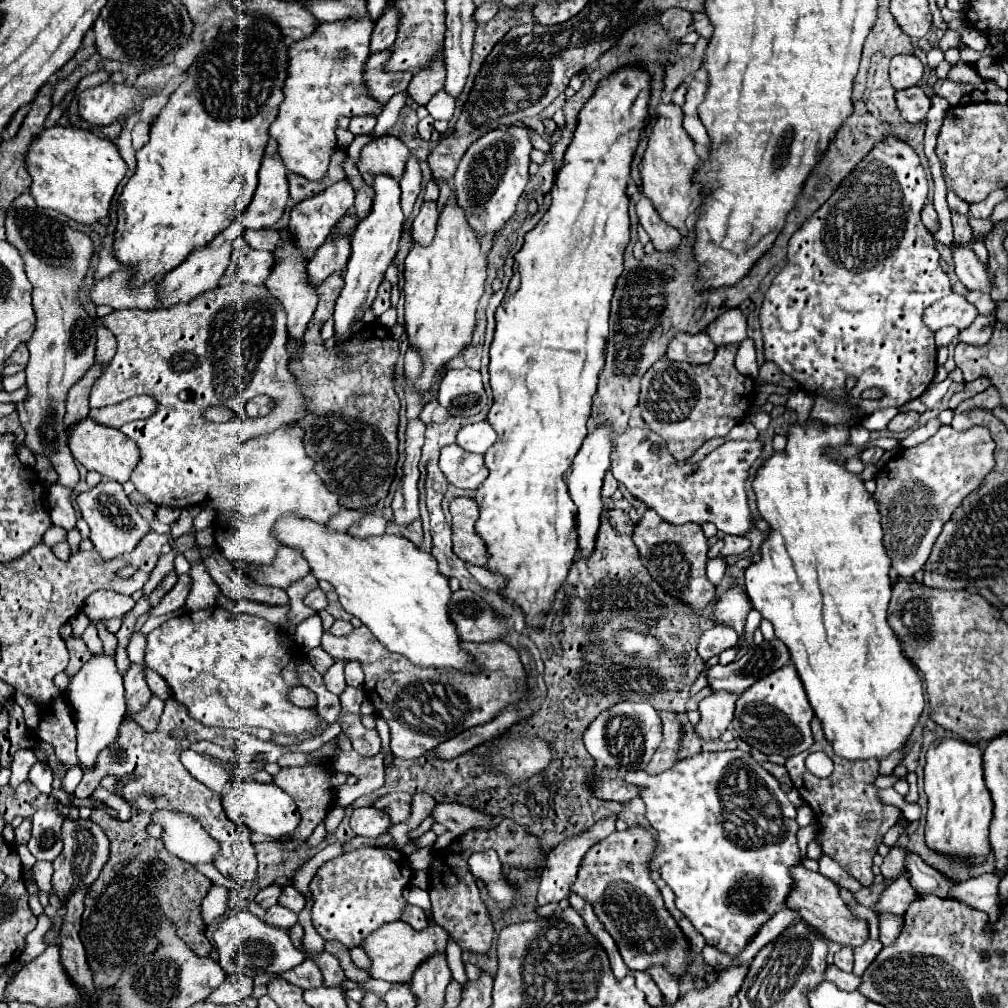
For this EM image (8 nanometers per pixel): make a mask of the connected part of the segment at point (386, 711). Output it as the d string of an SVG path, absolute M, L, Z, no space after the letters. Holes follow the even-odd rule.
M325 610L319 611L318 615L324 628L320 646L336 662L360 662L366 676L364 692L374 704L376 716L384 718L390 726L390 750L398 758L410 758L412 752L430 752L432 748L436 748L436 744L442 744L472 726L490 722L500 714L500 710L524 696L524 666L518 658L518 652L504 642L460 644L464 652L468 652L476 660L476 666L480 668L480 672L476 674L452 668L420 668L408 658L388 652L388 648L384 648L366 626L354 628L344 638L336 638L328 634L335 621L334 617ZM426 726L430 726L430 732L426 730Z

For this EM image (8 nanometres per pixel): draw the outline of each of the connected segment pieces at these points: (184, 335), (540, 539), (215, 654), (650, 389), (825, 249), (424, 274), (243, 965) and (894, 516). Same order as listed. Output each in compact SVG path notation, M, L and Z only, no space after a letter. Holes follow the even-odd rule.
M232 280L224 286L200 294L184 306L160 312L114 310L102 316L98 322L116 336L118 350L110 366L104 370L104 376L100 376L90 390L90 408L118 404L120 400L136 394L150 394L158 400L156 412L150 418L144 418L140 422L128 422L120 428L120 432L136 440L142 452L142 460L132 472L130 480L134 482L140 494L144 494L152 502L158 502L160 506L186 508L216 498L220 490L218 466L224 456L236 452L236 448L240 448L244 440L274 432L276 428L300 420L304 416L304 400L300 386L288 372L288 330L284 306L266 288L256 288L252 284ZM258 394L268 394L276 400L276 406L264 418L250 418L246 414L246 402ZM210 406L230 408L234 412L232 420L222 424L212 424L204 420L204 412Z
M638 66L620 68L600 82L596 94L578 116L578 128L550 192L552 204L538 226L524 236L524 246L514 256L514 276L508 292L496 310L496 334L490 346L490 386L494 402L486 420L498 438L484 454L490 476L476 490L480 510L476 534L484 540L488 550L486 570L506 578L500 596L508 604L518 606L524 612L526 624L532 628L544 626L544 614L552 608L552 600L568 576L576 550L580 550L582 558L588 558L596 546L600 528L600 490L604 474L610 468L612 426L596 426L594 432L588 434L586 422L590 418L598 374L604 368L610 300L616 280L622 274L624 248L630 242L626 184L640 130L648 118L648 96L650 76Z
M212 606L212 608L206 608L206 610L198 610L198 612L184 612L182 616L164 622L160 628L156 628L154 632L148 634L148 646L146 646L146 664L148 664L148 668L156 670L168 682L168 686L172 688L172 698L186 706L188 716L192 716L194 720L202 722L204 726L216 726L216 728L262 726L262 728L272 730L274 734L300 734L300 732L318 730L318 724L320 724L318 714L314 710L310 710L310 708L298 708L298 706L290 704L288 698L286 698L286 694L294 686L300 686L298 674L296 674L296 662L300 662L300 660L302 658L298 658L298 652L294 652L292 648L284 648L282 646L282 634L272 624L268 624L266 620L256 618L256 616L236 616L236 614L232 614L232 612L224 610L224 608L218 608L218 606Z
M738 344L720 346L716 350L716 358L710 364L702 364L702 366L692 366L688 362L670 362L666 358L662 358L644 374L642 392L640 392L642 418L650 430L654 430L656 434L660 434L664 438L670 454L676 460L690 458L710 438L726 436L736 424L740 424L744 420L746 410L750 412L750 408L754 404L754 380L748 376L742 376L734 368L736 350L738 350Z
M884 136L884 140L876 142L872 152L868 152L868 156L864 156L864 160L848 174L848 178L844 178L844 182L840 182L840 188L836 188L836 192L822 204L822 208L816 210L802 224L802 228L798 228L794 232L794 236L790 238L790 244L788 244L788 264L774 278L772 286L768 288L768 292L764 296L764 304L760 308L760 324L762 324L766 360L774 362L784 374L792 376L802 386L802 390L812 394L812 396L824 396L828 400L848 400L852 406L858 408L854 412L854 418L858 418L858 422L864 420L866 416L870 416L872 412L880 410L880 408L888 408L888 406L900 408L902 404L922 396L924 390L930 386L934 374L936 374L934 332L924 326L922 314L934 300L948 296L952 292L952 288L950 288L948 276L940 268L940 254L936 250L936 242L934 242L932 234L928 232L928 228L924 228L924 224L920 220L920 210L926 204L926 196L928 196L928 180L926 180L924 168L920 166L918 154L912 150L910 144L902 142L900 138ZM900 220L906 220L904 230L902 230L902 238L900 238ZM850 374L854 374L858 378L858 384L848 392L844 382ZM866 388L880 388L880 390L886 392L886 396L882 400L862 400L860 394Z
M452 196L440 214L432 244L428 248L414 244L408 252L408 268L404 268L408 344L422 352L426 362L420 384L416 384L416 388L424 392L424 404L432 400L430 390L436 384L438 372L472 342L476 306L484 292L484 280L486 256L482 254L482 244L476 240L476 232L468 226L464 210Z
M238 912L236 916L224 918L212 936L216 948L218 948L218 964L226 974L242 972L246 976L256 974L282 974L294 966L298 966L306 956L294 948L294 944L288 938L288 932L268 926L264 920L250 912Z
M942 426L936 436L914 448L904 448L900 456L890 458L888 464L878 470L876 492L872 496L880 508L884 548L900 578L914 576L926 564L944 522L948 522L962 500L982 484L992 466L994 440L986 428L956 432L952 426Z

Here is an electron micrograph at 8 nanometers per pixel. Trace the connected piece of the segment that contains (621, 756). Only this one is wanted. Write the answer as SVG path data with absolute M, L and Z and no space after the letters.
M618 702L612 708L600 712L600 716L596 716L596 720L592 720L592 724L588 724L588 728L584 730L584 744L590 756L594 760L600 760L608 768L626 772L644 770L660 742L662 722L658 718L658 712L648 702Z

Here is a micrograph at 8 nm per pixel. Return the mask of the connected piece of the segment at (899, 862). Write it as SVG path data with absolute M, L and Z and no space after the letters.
M900 846L890 848L888 856L884 858L884 862L882 862L882 866L880 866L884 878L896 876L896 874L902 870L902 866L904 866L904 858L906 858L906 850L904 850L904 848L900 848Z

